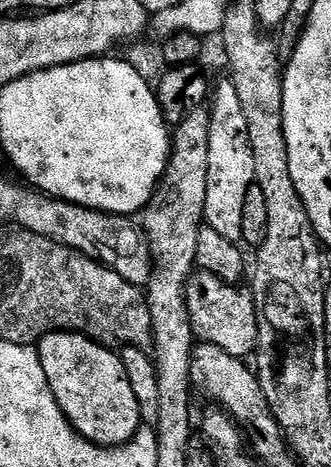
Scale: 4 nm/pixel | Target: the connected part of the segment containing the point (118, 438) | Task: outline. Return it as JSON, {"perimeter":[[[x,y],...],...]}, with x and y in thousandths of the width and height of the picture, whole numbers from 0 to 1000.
{"perimeter":[[[157,711],[106,743],[166,861],[178,861],[184,882],[242,934],[305,959],[381,951],[411,934],[432,908],[420,861],[408,861],[366,764],[338,743],[293,737],[239,711]]]}

